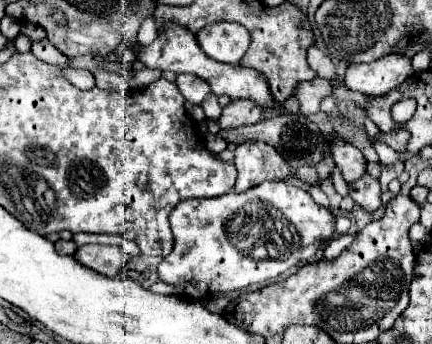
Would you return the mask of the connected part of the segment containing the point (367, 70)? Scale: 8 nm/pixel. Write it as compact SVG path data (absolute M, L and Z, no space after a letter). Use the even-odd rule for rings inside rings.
M389 54L369 64L349 66L345 72L345 86L367 96L383 96L395 86L399 86L411 74L413 68L409 58Z

